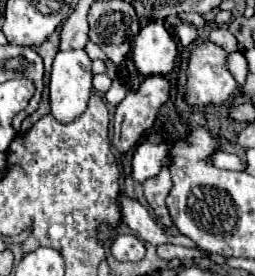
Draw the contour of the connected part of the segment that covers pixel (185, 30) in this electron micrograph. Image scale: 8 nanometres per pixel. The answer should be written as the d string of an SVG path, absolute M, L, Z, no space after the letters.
M175 24L173 30L175 30L175 36L179 38L179 42L183 46L189 46L189 44L193 44L197 40L197 30L193 26L189 26L189 24Z

